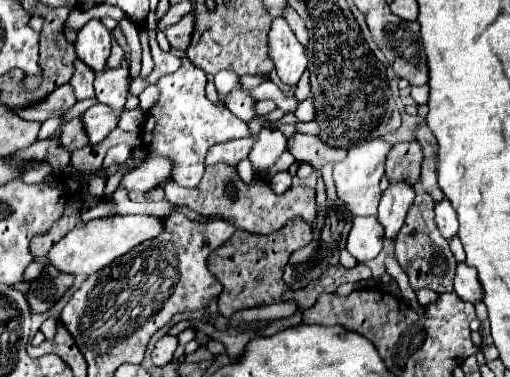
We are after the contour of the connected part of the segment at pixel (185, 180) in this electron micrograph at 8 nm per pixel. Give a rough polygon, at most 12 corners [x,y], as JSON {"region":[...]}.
{"region":[[181,58],[157,82],[143,142],[195,188],[209,146],[251,136]]}

